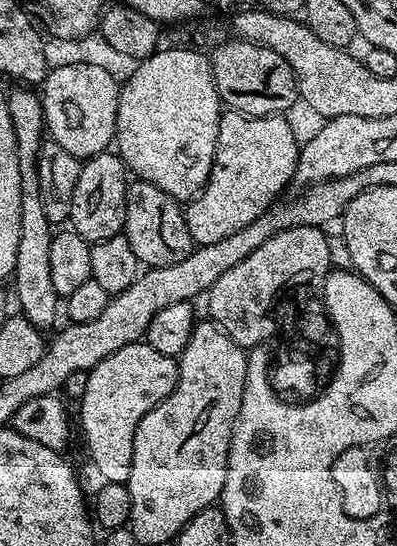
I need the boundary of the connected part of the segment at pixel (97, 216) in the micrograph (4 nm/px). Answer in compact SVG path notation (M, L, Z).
M107 150L89 157L80 170L80 178L76 181L76 190L72 193L72 210L70 211L69 227L83 236L84 239L97 242L119 235L124 226L124 210L126 209L126 190L128 187L128 169L121 156Z

